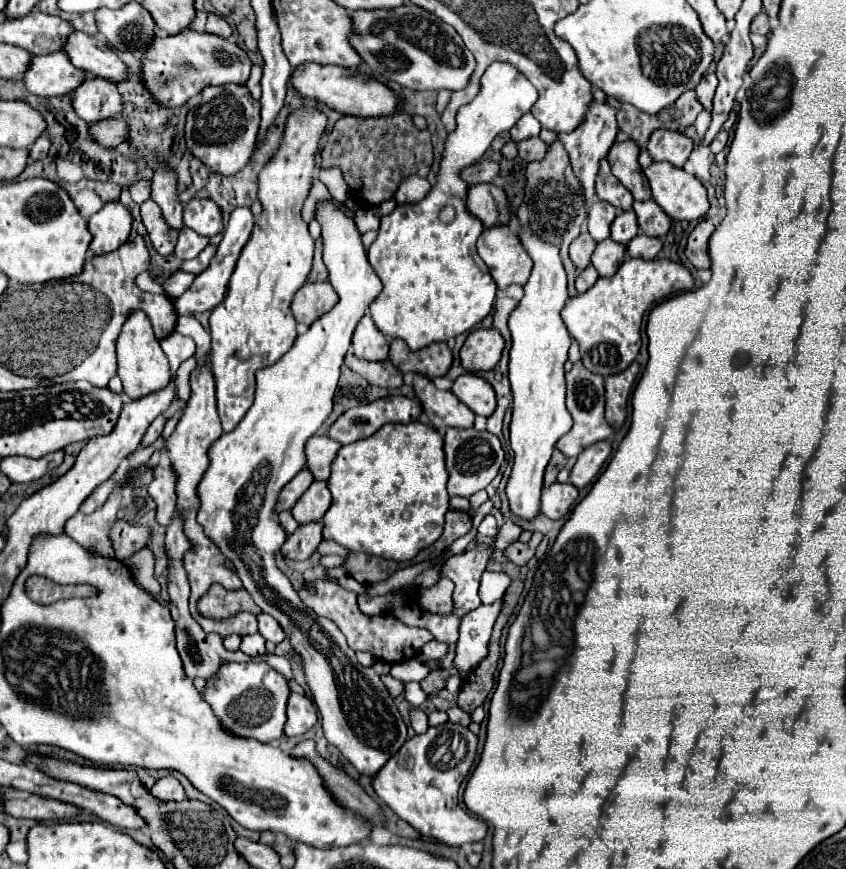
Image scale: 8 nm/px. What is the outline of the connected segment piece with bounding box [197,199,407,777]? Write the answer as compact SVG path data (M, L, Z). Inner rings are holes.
M331 199L317 203L315 219L321 223L323 263L329 271L329 283L339 293L339 301L331 311L319 317L317 323L313 323L305 335L297 337L293 351L287 351L277 363L257 371L257 391L251 409L245 413L241 423L231 433L223 433L221 439L217 439L217 443L213 443L213 447L209 449L209 467L201 477L201 483L197 485L201 501L201 507L197 511L197 523L203 527L205 535L219 547L223 557L231 561L235 573L243 581L243 587L249 591L253 601L261 607L263 613L271 615L281 625L281 629L291 641L291 647L301 655L305 681L313 695L313 703L321 713L323 733L327 741L335 745L359 773L373 777L385 765L385 761L401 749L401 745L407 739L405 721L397 711L387 687L379 679L381 665L375 663L371 667L363 667L357 661L355 651L347 645L345 635L339 631L339 627L329 619L317 617L315 611L305 607L297 591L293 589L291 581L275 565L275 553L285 545L287 537L275 517L275 503L279 491L307 465L307 439L317 433L317 429L333 411L333 395L339 381L339 369L345 353L349 351L351 335L359 319L365 315L369 303L383 289L377 273L373 273L373 267L367 261L361 233L353 217L345 215L345 211L339 209L339 205Z

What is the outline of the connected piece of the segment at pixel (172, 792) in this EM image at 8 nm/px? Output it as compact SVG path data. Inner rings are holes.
M163 777L151 787L151 795L155 795L159 801L183 801L185 791L173 777Z

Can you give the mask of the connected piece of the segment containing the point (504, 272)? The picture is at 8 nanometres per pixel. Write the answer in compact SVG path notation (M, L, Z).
M509 227L485 229L477 241L477 251L499 289L527 283L533 261Z

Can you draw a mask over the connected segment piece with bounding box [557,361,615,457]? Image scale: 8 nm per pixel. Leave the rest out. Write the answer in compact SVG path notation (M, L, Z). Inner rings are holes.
M581 361L573 365L573 369L565 375L567 379L567 409L573 417L573 427L569 433L565 433L559 441L557 447L567 455L567 457L577 457L585 447L603 441L611 437L615 431L613 427L607 425L603 409L605 409L605 391L603 391L603 377L587 371Z

